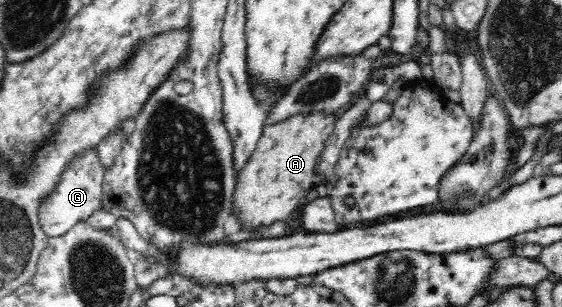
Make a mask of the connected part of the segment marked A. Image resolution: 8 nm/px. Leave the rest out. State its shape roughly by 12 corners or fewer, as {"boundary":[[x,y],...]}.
{"boundary":[[340,116],[263,128],[236,171],[230,213],[257,233],[319,185]]}

